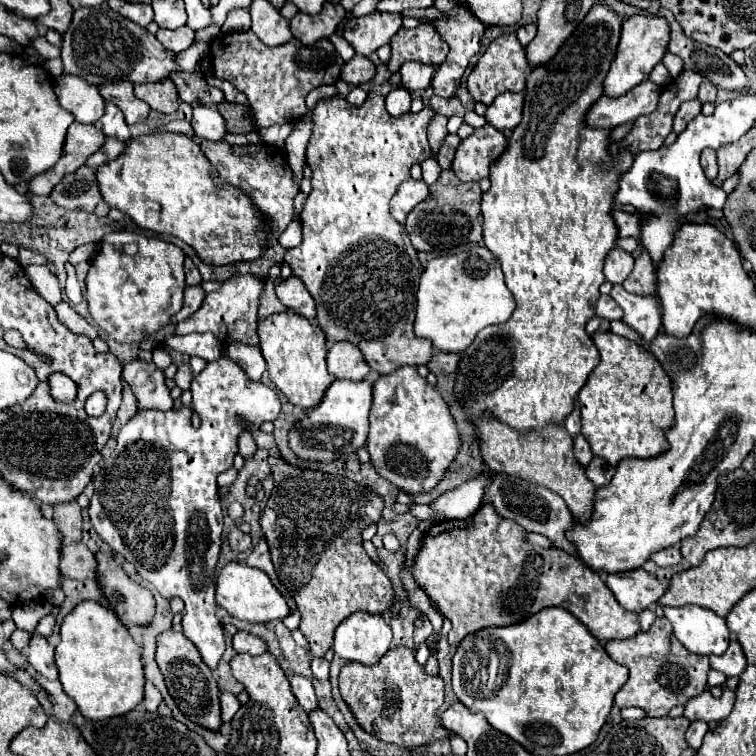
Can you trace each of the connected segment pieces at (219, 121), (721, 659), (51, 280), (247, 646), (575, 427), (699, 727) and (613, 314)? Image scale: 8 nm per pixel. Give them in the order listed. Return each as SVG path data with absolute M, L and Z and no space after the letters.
M193 106L191 126L195 130L195 136L201 140L219 142L227 132L221 114L213 106Z
M733 636L727 652L723 652L721 656L709 656L709 664L713 670L719 670L725 676L739 676L745 670L747 660L743 656L741 644Z
M27 266L25 268L31 284L37 288L37 292L51 304L57 306L61 302L61 288L55 278L55 274L49 272L47 266Z
M237 632L233 636L233 648L235 648L235 652L247 652L247 654L253 654L253 656L267 650L265 642L261 638L249 634L249 632Z
M573 410L567 420L565 420L565 430L571 434L571 436L577 436L581 432L581 422L579 422L579 410Z
M691 722L691 726L685 732L685 738L687 738L689 746L697 750L701 746L701 742L703 742L705 732L707 732L707 724L705 722Z
M601 294L595 306L595 314L605 320L621 320L623 310L617 306L617 302L609 294Z

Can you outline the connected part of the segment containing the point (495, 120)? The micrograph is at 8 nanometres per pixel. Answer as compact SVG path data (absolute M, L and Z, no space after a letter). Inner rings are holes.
M505 92L497 96L497 100L491 106L487 106L485 120L499 130L505 130L505 128L513 130L521 122L523 104L525 104L525 92L519 92L519 94Z

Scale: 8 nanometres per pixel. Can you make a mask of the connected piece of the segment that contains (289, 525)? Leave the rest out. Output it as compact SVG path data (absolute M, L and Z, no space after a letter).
M249 422L243 424L243 430L253 436L257 448L268 451L275 480L273 494L261 516L261 528L271 548L275 572L295 598L301 614L299 630L309 642L309 654L325 656L331 648L335 628L353 612L379 616L389 612L389 600L393 600L391 582L365 554L361 544L363 528L381 518L383 500L373 490L343 476L299 470L285 464L273 434L265 434Z

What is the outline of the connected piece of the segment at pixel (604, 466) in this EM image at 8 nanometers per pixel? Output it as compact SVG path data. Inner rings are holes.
M593 458L591 464L587 466L587 478L597 486L597 488L603 488L611 482L615 474L615 468L609 466L603 458Z

